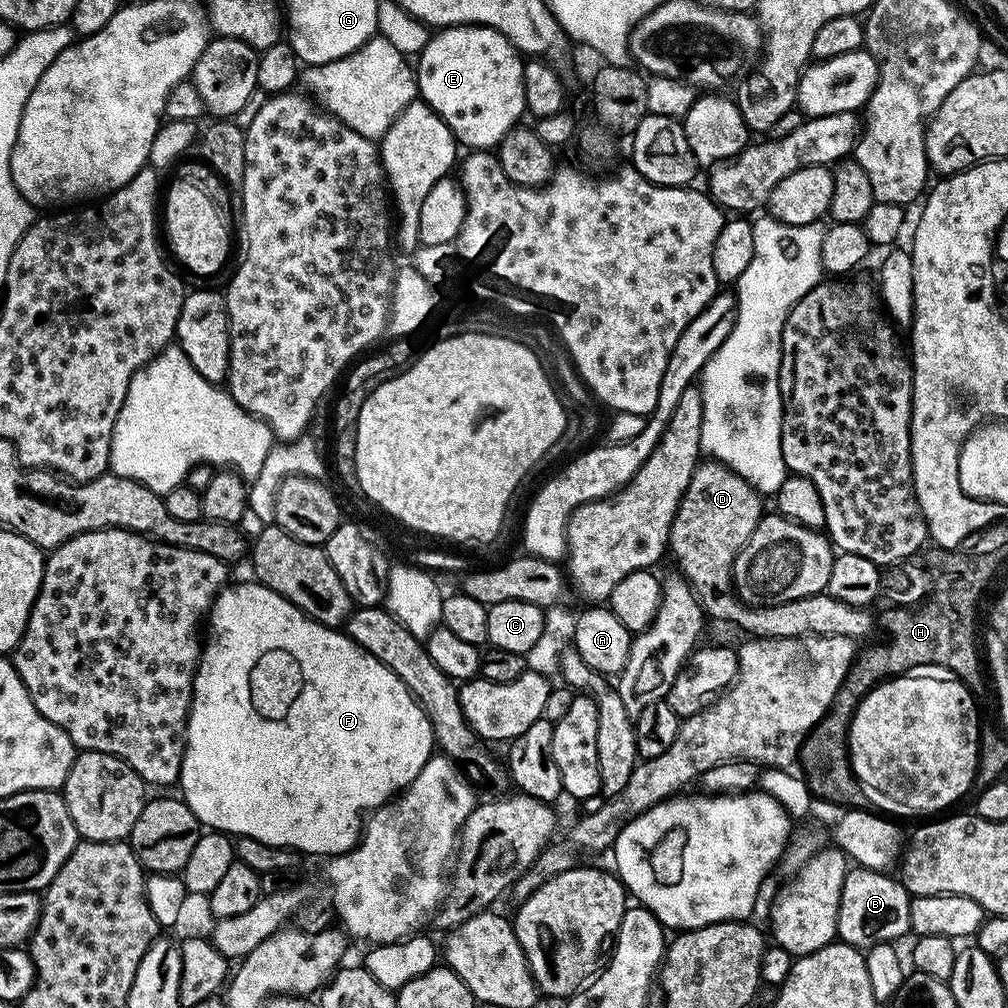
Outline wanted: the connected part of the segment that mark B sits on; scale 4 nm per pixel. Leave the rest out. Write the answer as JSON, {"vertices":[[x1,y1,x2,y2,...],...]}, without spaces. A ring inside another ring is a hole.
{"vertices":[[853,867,844,879,842,902,838,906,839,939,854,948,870,950,875,944,896,942,899,936,909,935,910,894,899,879,869,868]]}

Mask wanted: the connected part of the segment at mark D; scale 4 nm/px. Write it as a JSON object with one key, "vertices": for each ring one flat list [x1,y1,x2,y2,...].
{"vertices":[[706,460,697,465,690,480,690,486,684,491,679,502,674,522,671,524,671,534,668,535,668,550,673,556,679,570,699,598,702,609,709,619,726,622,748,632,747,635,755,639,813,636,837,636,850,638,857,642,864,642,873,635,878,620,871,607,854,606,850,602,838,602,838,598,829,596,827,591,808,596,805,600,791,600,777,604,746,604,736,593,732,583,732,568,736,556,744,548,750,534,757,528,760,519,763,519,762,496,751,487,736,472,732,472,727,465,720,461]]}

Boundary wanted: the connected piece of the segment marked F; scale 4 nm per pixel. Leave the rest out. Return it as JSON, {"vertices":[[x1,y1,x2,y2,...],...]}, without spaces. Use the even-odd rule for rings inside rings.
{"vertices":[[259,582,251,583,229,583,216,595,216,600,212,603,212,611,206,617,206,639,200,649,200,661,196,663,196,673,192,679,192,705,188,711,188,729,184,731,184,757,180,767,178,788,184,791,181,792,182,799,190,806,194,815,200,819,200,823,205,829,227,832,236,838,249,836,252,839,257,839,260,843,266,843,272,847,295,849,301,854,309,852,312,856,324,856,323,858,341,856,342,853,349,852,360,841,362,829,365,827,366,817,369,813,375,812,377,808,381,808,383,804,388,803,397,794,403,792,410,782,414,782,414,778,420,773,422,766,426,766,428,759,434,755,432,727,426,718,426,714,421,710,420,703,412,696,410,689,401,682,398,674,394,674,382,662,378,662,378,658,374,658,374,654,362,650,362,646,358,646,348,637,347,631,328,628,325,624,320,624,314,618,307,616,301,608,294,606,294,602,282,598,282,594,270,590]]}

